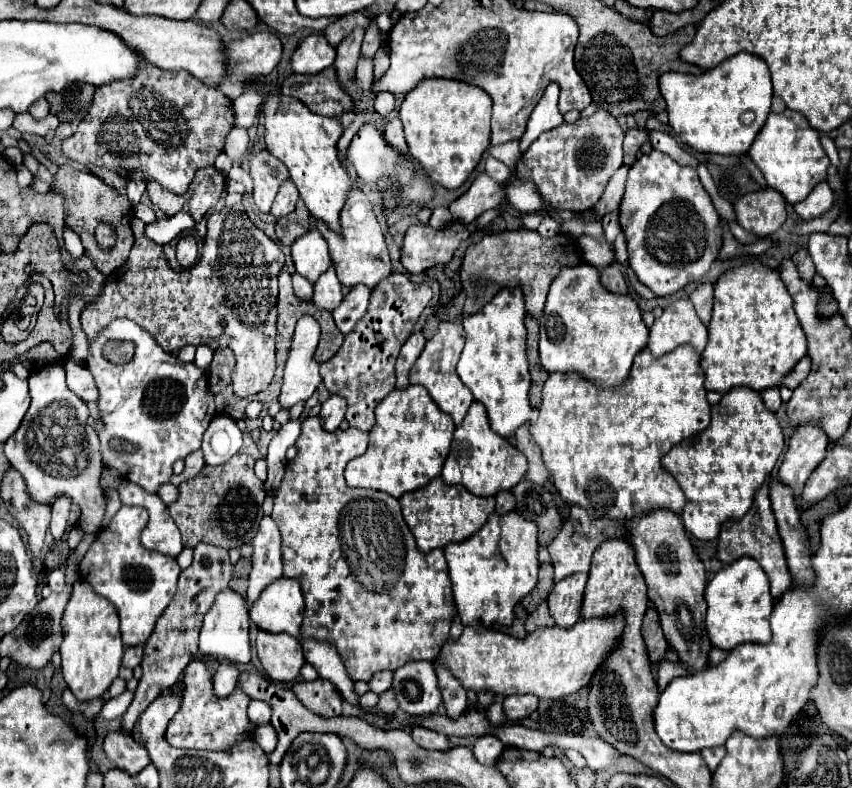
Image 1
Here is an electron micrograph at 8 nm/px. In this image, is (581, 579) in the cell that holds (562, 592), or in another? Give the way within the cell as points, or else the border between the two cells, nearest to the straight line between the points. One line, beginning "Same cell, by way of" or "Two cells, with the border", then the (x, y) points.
Same cell, by way of (570, 591)

